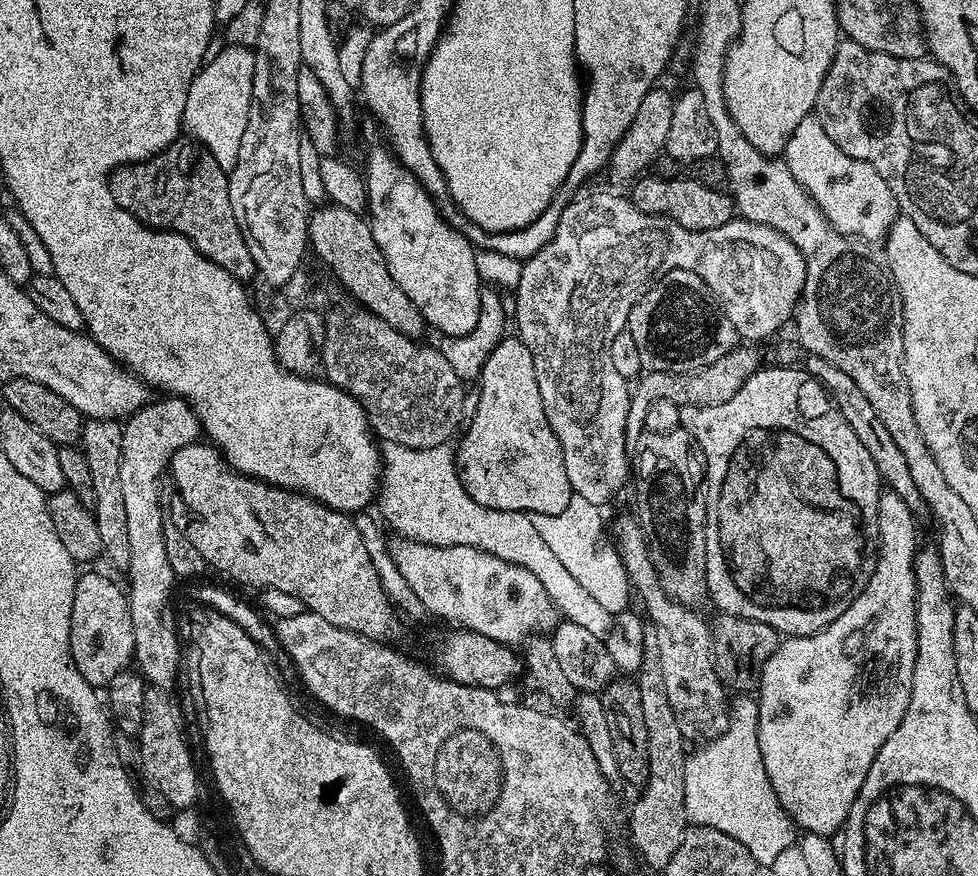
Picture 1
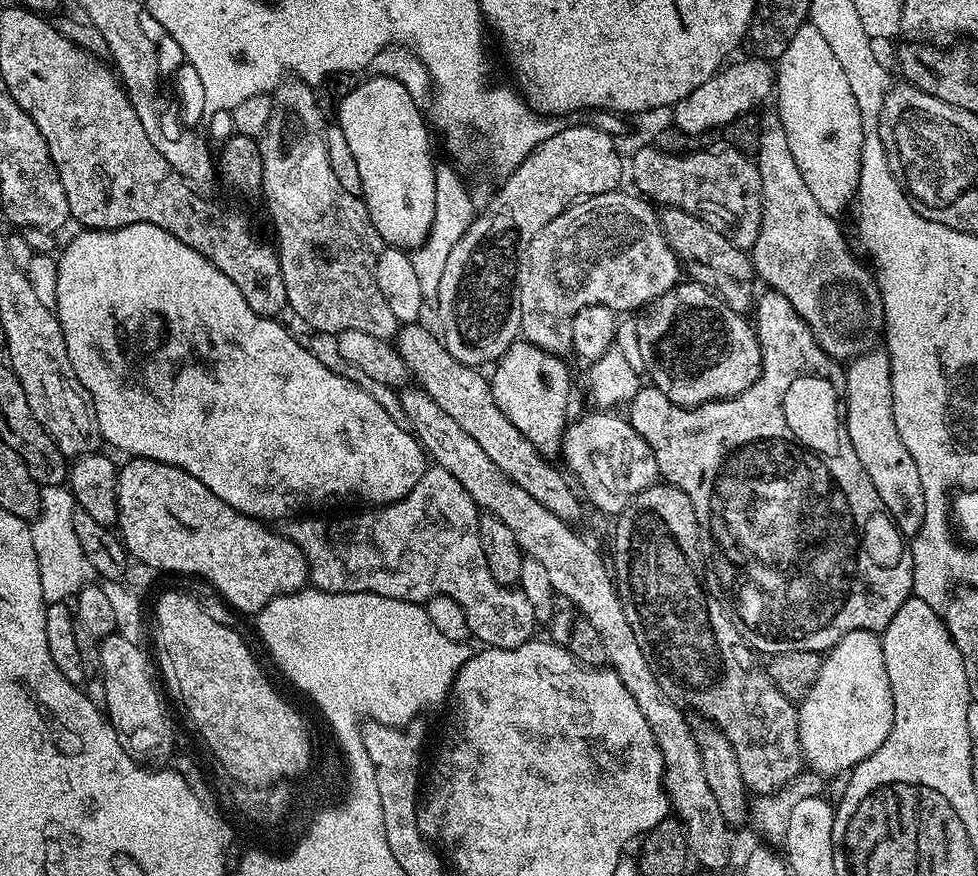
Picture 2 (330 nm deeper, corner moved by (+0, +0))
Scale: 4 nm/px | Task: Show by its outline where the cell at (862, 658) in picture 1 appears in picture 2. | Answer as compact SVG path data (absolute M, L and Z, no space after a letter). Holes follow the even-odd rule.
M854 630L829 648L820 661L818 678L814 686L799 701L798 734L800 748L811 771L824 777L831 777L840 771L852 770L866 757L874 754L890 734L894 726L894 698L890 690L890 674L886 674L886 658L882 654L882 639L875 632Z

